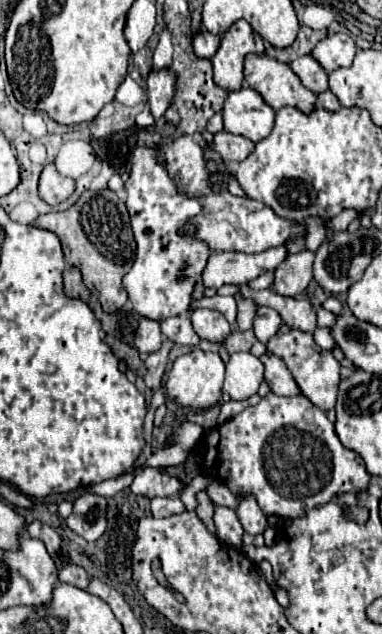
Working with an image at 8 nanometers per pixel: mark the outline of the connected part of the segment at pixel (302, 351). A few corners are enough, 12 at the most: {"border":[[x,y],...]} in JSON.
{"border":[[278,333],[266,349],[304,397],[330,411],[340,363],[310,333]]}

